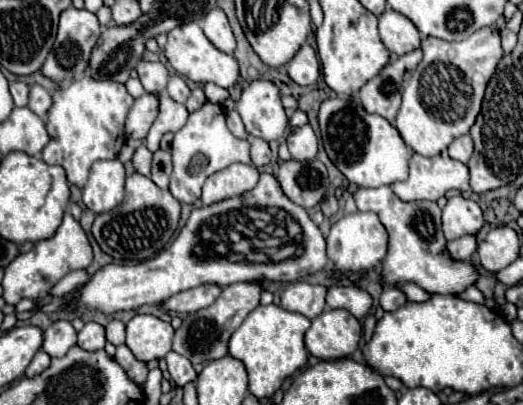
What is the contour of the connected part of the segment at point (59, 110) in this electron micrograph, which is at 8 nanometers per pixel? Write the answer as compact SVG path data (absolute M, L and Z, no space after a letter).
M84 77L74 81L66 91L54 91L54 105L48 111L46 129L50 135L48 145L42 151L42 159L48 165L60 165L66 171L70 185L84 187L88 171L98 159L116 159L124 145L124 119L134 99L122 83L94 81Z

